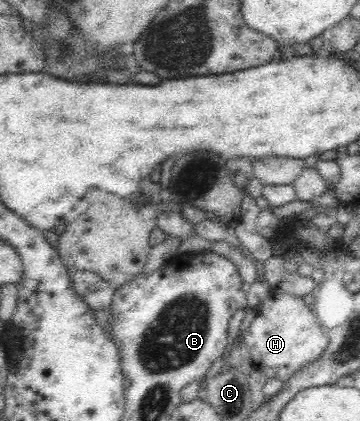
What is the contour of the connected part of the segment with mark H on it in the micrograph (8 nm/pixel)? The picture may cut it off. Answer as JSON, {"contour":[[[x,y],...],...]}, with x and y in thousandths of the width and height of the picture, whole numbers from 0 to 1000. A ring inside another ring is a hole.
{"contour":[[[756,684],[750,703],[708,732],[708,755],[675,796],[678,815],[700,843],[708,876],[733,884],[742,903],[800,907],[811,891],[878,860],[914,822],[914,803],[897,791],[861,727],[828,703],[808,703],[778,684]]]}

